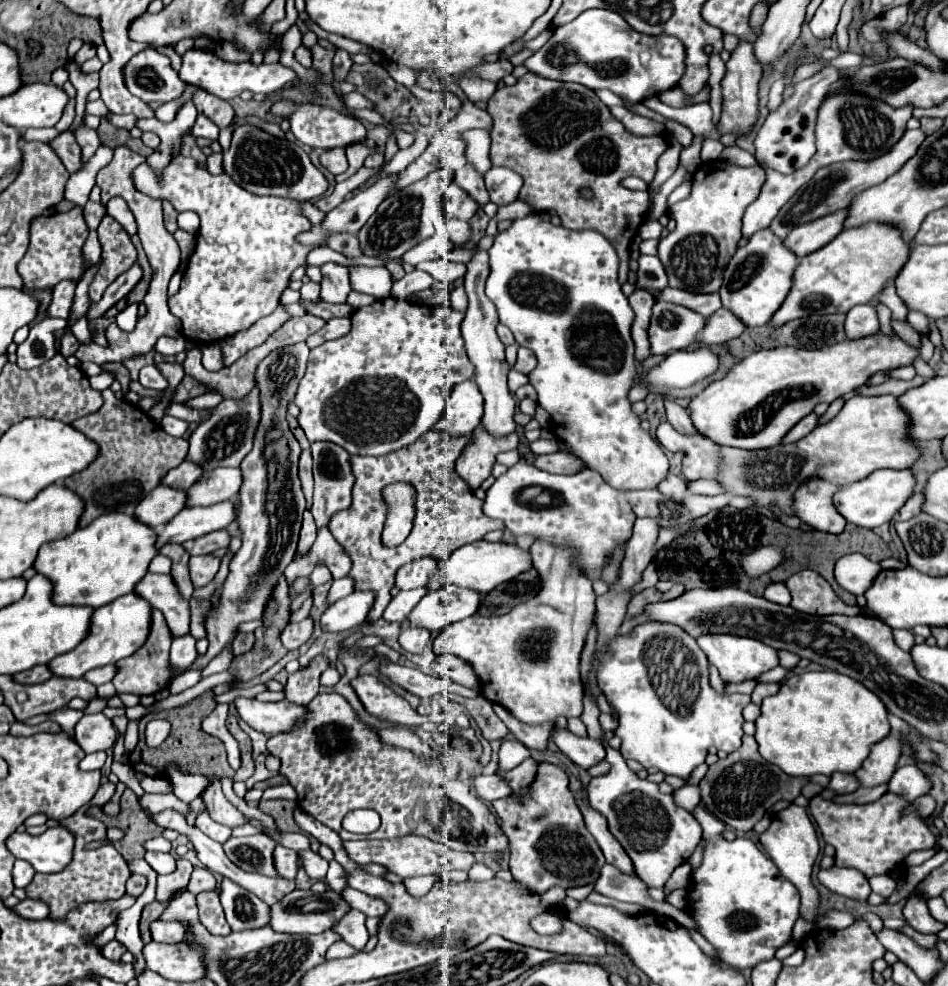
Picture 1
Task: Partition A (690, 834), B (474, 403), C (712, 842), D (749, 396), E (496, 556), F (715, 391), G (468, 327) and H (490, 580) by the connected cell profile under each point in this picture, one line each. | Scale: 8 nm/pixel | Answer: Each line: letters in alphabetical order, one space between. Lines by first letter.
A
B
C
D F
E H
G

